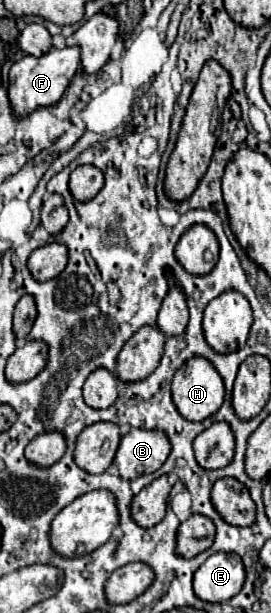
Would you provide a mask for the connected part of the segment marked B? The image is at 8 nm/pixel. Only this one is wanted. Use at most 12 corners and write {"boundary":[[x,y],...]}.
{"boundary":[[132,429],[114,465],[124,479],[154,473],[168,459],[162,431]]}

